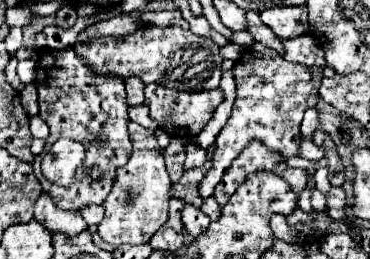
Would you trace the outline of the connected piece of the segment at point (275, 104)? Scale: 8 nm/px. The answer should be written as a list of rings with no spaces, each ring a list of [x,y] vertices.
[[[254,41],[252,47],[246,47],[242,51],[242,57],[232,67],[236,81],[234,109],[228,123],[216,139],[214,169],[204,177],[204,181],[198,187],[198,193],[202,197],[210,197],[214,193],[214,187],[218,185],[224,171],[252,139],[262,141],[266,147],[276,149],[286,157],[296,157],[300,153],[300,123],[304,111],[316,107],[318,103],[318,87],[324,77],[322,71],[324,69],[318,65],[306,67],[302,63],[290,63],[284,57],[280,57],[274,49],[268,49],[258,41]]]

